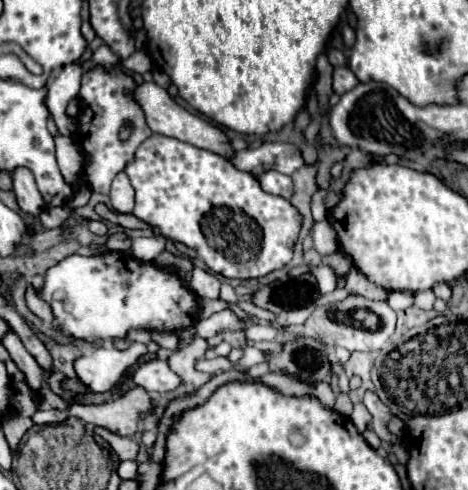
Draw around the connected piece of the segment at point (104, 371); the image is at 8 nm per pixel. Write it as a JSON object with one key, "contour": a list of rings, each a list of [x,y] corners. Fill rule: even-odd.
{"contour":[[[133,342],[125,350],[117,350],[115,346],[105,344],[99,346],[93,354],[77,358],[75,372],[79,380],[93,392],[109,392],[125,374],[125,370],[131,368],[145,352],[147,346],[141,342]]]}

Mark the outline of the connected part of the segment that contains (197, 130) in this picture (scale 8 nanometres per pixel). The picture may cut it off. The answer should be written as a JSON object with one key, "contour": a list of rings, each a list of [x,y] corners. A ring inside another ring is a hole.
{"contour":[[[143,82],[143,84],[137,84],[135,90],[131,92],[131,98],[141,106],[141,110],[145,112],[145,120],[147,120],[147,126],[155,132],[155,134],[163,134],[163,136],[171,136],[171,138],[177,138],[181,142],[187,142],[187,144],[193,144],[197,148],[203,148],[203,150],[211,150],[223,158],[231,158],[233,156],[233,148],[227,144],[227,136],[211,126],[209,122],[205,122],[203,118],[187,112],[185,108],[181,108],[177,102],[173,102],[167,94],[167,90],[163,90],[161,86],[157,86],[155,82]]]}

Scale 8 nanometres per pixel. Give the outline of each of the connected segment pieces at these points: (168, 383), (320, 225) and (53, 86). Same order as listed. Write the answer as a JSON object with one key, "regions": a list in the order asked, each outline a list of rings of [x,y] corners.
{"regions":[[[[159,358],[139,366],[133,378],[135,378],[137,386],[143,386],[149,392],[151,390],[169,392],[169,390],[175,390],[181,384],[181,378],[169,368],[167,362],[159,360]]],[[[327,220],[315,222],[315,226],[313,226],[313,248],[321,256],[329,256],[339,250],[339,246],[335,244],[335,234],[331,230],[331,224]]],[[[67,64],[61,74],[47,84],[47,108],[53,114],[61,134],[71,136],[75,132],[75,120],[65,114],[65,108],[71,98],[77,98],[81,86],[83,68],[79,64]]]]}

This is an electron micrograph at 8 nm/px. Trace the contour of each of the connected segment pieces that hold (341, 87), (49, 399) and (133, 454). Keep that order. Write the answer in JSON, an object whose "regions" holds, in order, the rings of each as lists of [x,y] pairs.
{"regions":[[[[343,66],[343,68],[335,68],[335,72],[333,72],[333,90],[335,90],[337,94],[345,94],[345,92],[349,92],[349,90],[355,88],[357,84],[359,84],[357,76],[355,76],[347,66]]],[[[43,382],[43,386],[41,386],[41,394],[43,394],[43,400],[45,400],[45,406],[47,406],[47,408],[69,408],[69,402],[63,400],[61,396],[57,396],[57,394],[47,386],[47,382]]],[[[93,426],[93,430],[95,430],[95,434],[103,436],[103,438],[111,444],[111,448],[117,452],[117,456],[119,456],[121,460],[135,460],[135,458],[137,458],[139,446],[137,446],[131,438],[117,436],[117,434],[109,432],[107,428],[101,428],[101,426]]]]}

